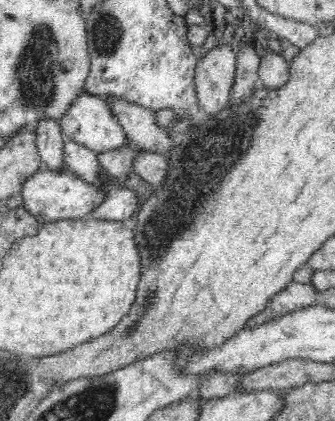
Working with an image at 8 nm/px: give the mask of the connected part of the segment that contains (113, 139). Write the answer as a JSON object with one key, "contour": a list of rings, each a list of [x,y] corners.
{"contour":[[[83,93],[80,98],[72,104],[71,110],[57,121],[60,125],[63,138],[73,140],[97,154],[117,150],[126,146],[130,139],[125,134],[124,125],[121,125],[118,118],[111,112],[111,106],[99,96]]]}

